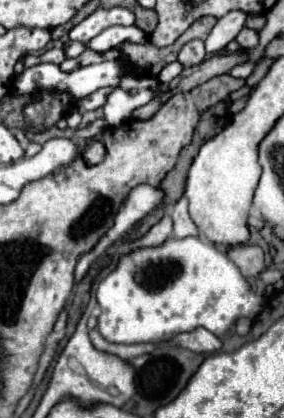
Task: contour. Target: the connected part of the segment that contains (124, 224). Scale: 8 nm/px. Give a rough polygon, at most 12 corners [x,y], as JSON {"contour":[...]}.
{"contour":[[136,186],[114,226],[88,256],[100,256],[112,242],[162,202],[164,192]]}

